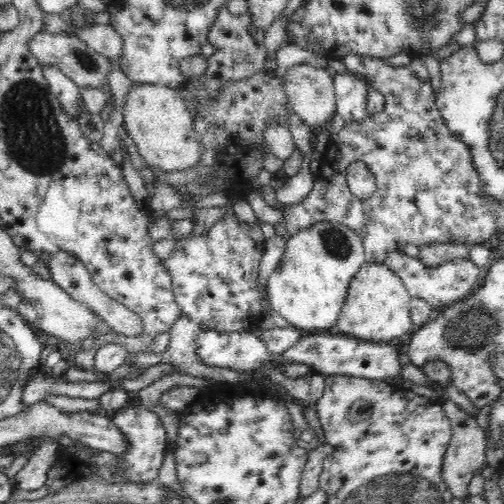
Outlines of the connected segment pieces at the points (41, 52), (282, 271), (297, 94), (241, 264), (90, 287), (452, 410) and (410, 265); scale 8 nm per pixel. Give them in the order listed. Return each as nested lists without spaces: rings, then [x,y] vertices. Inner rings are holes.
[[[40,31],[28,41],[28,50],[32,53],[32,57],[36,57],[43,67],[52,66],[58,68],[81,90],[84,90],[84,88],[101,88],[103,84],[110,82],[110,76],[112,76],[112,70],[114,70],[106,56],[99,54],[86,45],[77,35],[51,34]]]
[[[317,222],[286,241],[278,268],[268,278],[272,309],[296,329],[313,333],[336,325],[352,278],[366,262],[365,247],[358,233],[336,222]]]
[[[310,64],[292,66],[281,75],[288,100],[293,112],[310,128],[322,129],[327,126],[337,114],[336,89],[334,89],[333,70],[316,68]]]
[[[230,211],[224,218],[216,220],[207,233],[178,239],[174,252],[168,258],[161,259],[161,263],[171,276],[176,302],[181,306],[183,314],[200,325],[200,329],[230,333],[248,332],[258,326],[263,312],[261,292],[258,291],[258,275],[265,247],[256,242],[251,234],[258,231],[259,223],[259,220],[252,225],[241,222],[234,212]]]
[[[58,251],[51,254],[48,262],[48,267],[51,272],[51,278],[53,281],[64,291],[80,304],[89,306],[90,310],[93,310],[102,321],[106,321],[106,325],[114,331],[116,334],[124,334],[124,336],[140,336],[144,330],[142,327],[142,319],[139,314],[128,310],[123,304],[120,304],[117,300],[111,299],[105,292],[100,290],[100,287],[96,285],[90,271],[86,269],[84,263],[66,251]]]
[[[452,399],[443,400],[442,406],[446,416],[451,420],[452,434],[443,458],[441,478],[447,484],[454,498],[465,498],[468,496],[467,490],[470,480],[486,466],[485,456],[488,439],[486,439],[486,431],[478,425],[476,419],[460,410]]]
[[[394,251],[386,257],[385,263],[403,280],[410,296],[426,300],[435,313],[453,302],[470,296],[481,282],[478,276],[481,268],[476,266],[469,257],[430,267],[426,266],[419,257],[410,257],[404,252]]]

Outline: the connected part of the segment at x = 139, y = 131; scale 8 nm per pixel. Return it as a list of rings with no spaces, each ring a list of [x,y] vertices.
[[[134,83],[124,103],[125,136],[137,159],[165,172],[198,166],[202,143],[194,129],[192,113],[178,89],[158,84]]]

